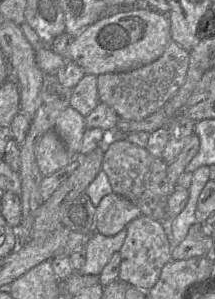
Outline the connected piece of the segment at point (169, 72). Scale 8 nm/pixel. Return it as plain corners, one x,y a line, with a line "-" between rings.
174,41
156,61
121,73
97,76
99,100
111,107
119,118
139,121
162,108
183,86
189,69
189,53

